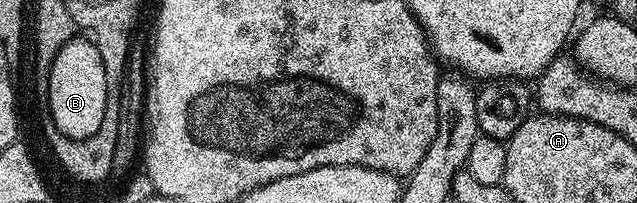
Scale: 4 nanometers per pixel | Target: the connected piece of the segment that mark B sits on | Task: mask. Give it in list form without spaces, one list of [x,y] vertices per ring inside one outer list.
[[[84,37],[70,39],[56,53],[50,66],[50,80],[46,100],[50,106],[50,115],[56,128],[64,137],[70,139],[87,139],[100,129],[106,112],[106,98],[112,89],[104,73],[104,61],[100,61],[100,53],[92,41]]]

